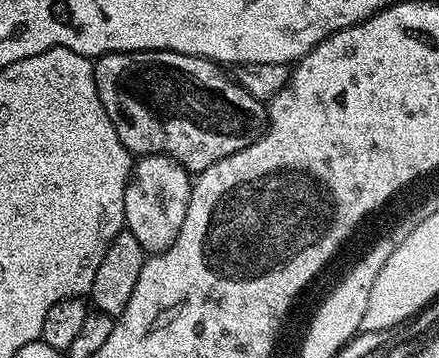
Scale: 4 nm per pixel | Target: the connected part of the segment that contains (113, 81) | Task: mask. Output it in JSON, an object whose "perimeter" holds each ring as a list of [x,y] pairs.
{"perimeter":[[[115,51],[99,56],[92,68],[102,109],[106,109],[106,117],[110,117],[122,145],[126,145],[133,156],[169,155],[188,172],[199,173],[222,161],[222,157],[246,149],[246,145],[259,139],[266,130],[265,104],[236,83],[229,72],[227,75],[221,64],[210,59],[173,51]]]}

